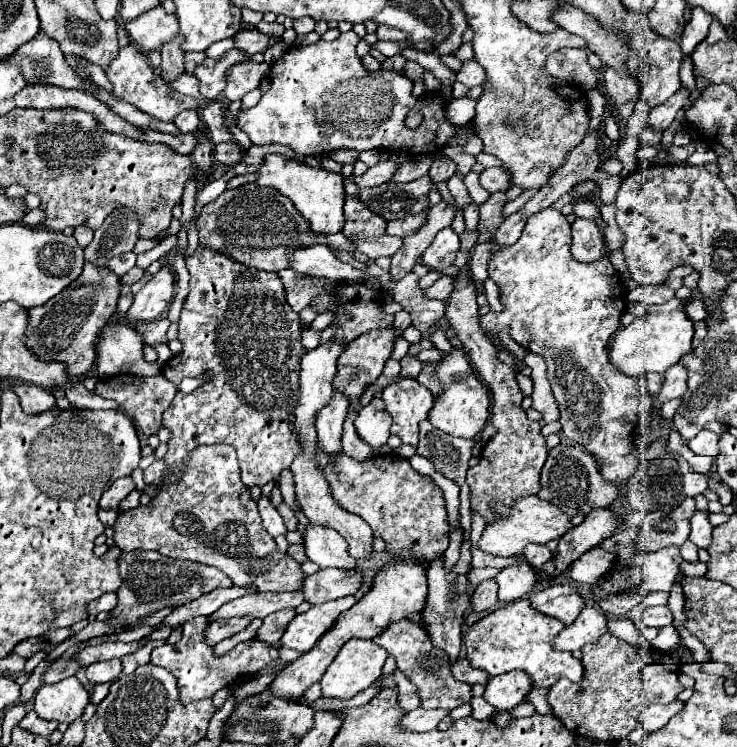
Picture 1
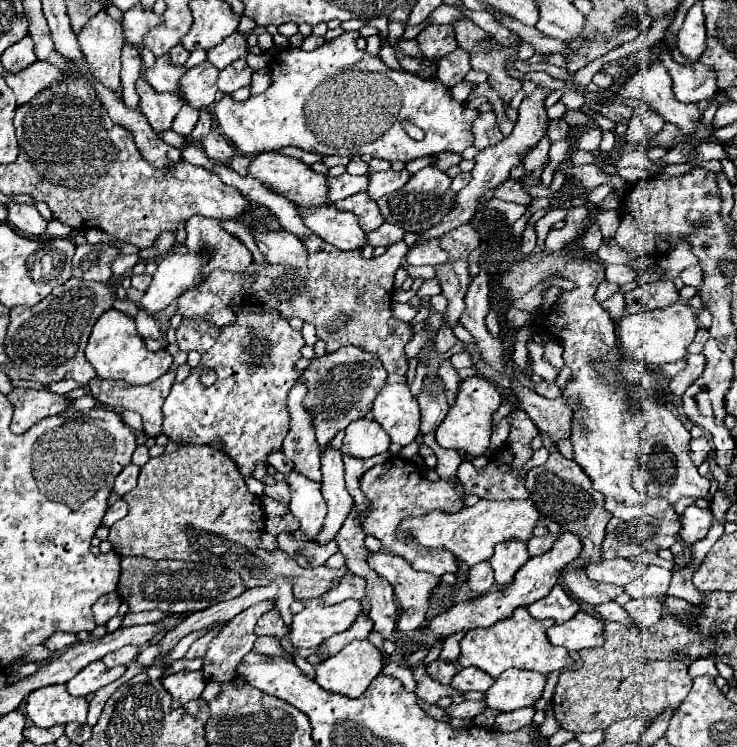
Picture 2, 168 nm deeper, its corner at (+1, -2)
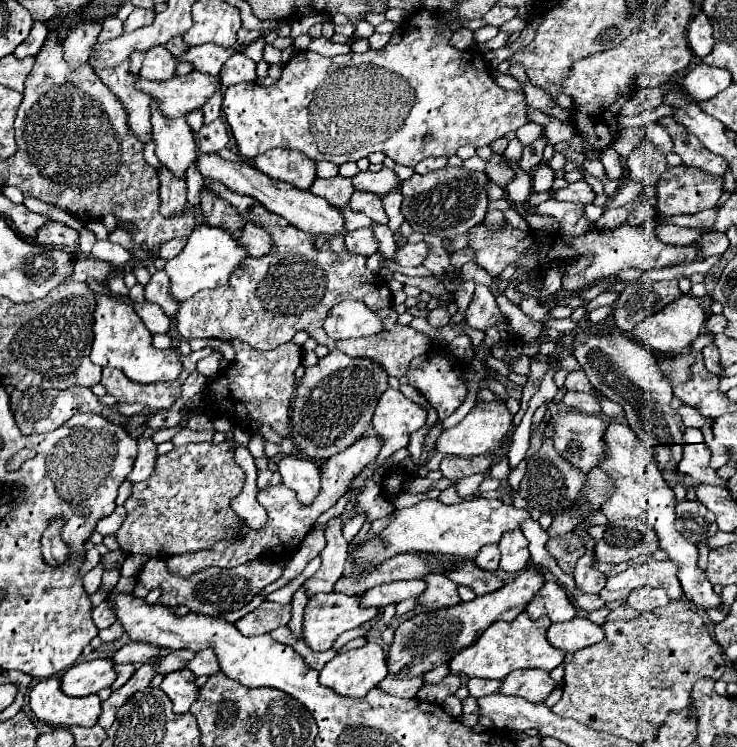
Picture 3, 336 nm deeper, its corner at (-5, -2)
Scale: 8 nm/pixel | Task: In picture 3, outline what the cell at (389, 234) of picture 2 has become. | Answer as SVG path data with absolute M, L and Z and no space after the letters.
M364 227L364 229L356 229L352 233L348 233L344 237L346 241L346 249L352 251L352 253L358 253L358 255L372 255L378 251L378 243L374 239L374 233L372 233L372 227Z

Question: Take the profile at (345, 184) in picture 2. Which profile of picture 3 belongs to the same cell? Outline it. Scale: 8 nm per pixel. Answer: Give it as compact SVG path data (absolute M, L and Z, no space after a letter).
M338 175L338 177L332 177L332 179L316 177L308 191L318 195L318 197L324 197L332 207L342 207L350 201L350 197L354 193L354 187L352 187L350 179Z

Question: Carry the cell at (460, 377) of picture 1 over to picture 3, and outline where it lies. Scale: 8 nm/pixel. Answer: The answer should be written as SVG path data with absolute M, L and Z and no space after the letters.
M478 401L474 405L474 409L454 427L446 429L438 439L436 439L436 451L444 453L444 455L456 455L456 457L478 457L484 453L494 453L500 449L504 437L514 429L512 423L514 415L506 409L506 405L502 401Z

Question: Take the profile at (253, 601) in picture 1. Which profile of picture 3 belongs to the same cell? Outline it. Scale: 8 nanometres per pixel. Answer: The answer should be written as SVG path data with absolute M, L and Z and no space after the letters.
M204 649L204 651L198 651L196 657L194 657L186 667L188 667L196 677L200 677L200 675L210 677L210 675L218 673L218 659L216 659L216 655L212 653L212 649Z

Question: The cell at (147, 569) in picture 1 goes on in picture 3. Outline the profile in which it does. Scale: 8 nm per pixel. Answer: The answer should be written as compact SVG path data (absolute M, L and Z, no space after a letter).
M152 557L142 567L142 571L138 575L138 581L142 581L142 585L146 589L160 587L162 589L160 603L166 605L166 607L174 609L178 605L186 605L190 611L218 617L218 615L226 615L226 613L242 609L244 605L248 605L252 601L254 595L258 595L266 585L274 583L280 577L282 577L282 565L278 565L276 561L270 561L270 559L254 559L254 561L248 561L248 563L238 565L234 569L210 567L210 569L198 571L190 579L182 579L180 575L172 575L166 569L166 563L162 559Z

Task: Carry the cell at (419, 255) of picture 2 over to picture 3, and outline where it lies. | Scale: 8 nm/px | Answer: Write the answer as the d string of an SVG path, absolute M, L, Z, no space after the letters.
M422 241L422 243L416 243L416 245L410 245L410 243L404 243L402 247L398 245L396 249L396 257L394 257L394 263L396 265L402 265L402 267L416 267L416 265L422 265L424 257L428 255L428 245Z

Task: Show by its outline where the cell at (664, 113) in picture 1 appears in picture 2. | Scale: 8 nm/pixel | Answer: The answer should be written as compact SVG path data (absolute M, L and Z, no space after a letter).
M656 43L652 49L658 61L668 69L670 77L674 79L674 95L678 101L694 103L694 101L706 101L712 95L716 95L718 91L716 75L710 67L702 63L680 65L670 57L668 49L662 47L660 43Z

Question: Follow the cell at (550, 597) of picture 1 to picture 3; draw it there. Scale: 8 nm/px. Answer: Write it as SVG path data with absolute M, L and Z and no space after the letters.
M546 581L536 597L526 605L526 613L530 615L530 619L540 619L542 615L548 615L552 623L556 623L570 621L576 615L576 609L556 581Z

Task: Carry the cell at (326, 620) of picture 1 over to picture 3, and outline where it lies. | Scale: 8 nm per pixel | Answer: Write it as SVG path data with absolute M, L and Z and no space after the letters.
M318 593L314 595L304 611L304 641L312 651L328 651L336 637L348 629L360 627L366 621L372 621L378 615L376 607L362 607L360 597L348 597L342 593Z

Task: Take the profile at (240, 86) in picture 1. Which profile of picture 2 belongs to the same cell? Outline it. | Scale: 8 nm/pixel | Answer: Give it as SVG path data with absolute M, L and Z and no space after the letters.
M240 63L240 65L228 65L226 69L220 71L220 77L218 77L218 87L222 93L230 95L242 87L248 87L250 85L250 77L252 77L252 69L246 65L246 63Z

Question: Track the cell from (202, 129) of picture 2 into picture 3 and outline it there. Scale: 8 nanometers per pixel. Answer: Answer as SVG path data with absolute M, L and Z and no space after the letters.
M218 89L212 99L208 99L208 103L204 103L202 111L204 111L204 123L212 123L214 119L220 117L220 107L222 107L222 91Z

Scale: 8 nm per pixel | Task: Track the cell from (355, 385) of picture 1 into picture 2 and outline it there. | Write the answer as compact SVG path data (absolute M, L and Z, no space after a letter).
M342 347L334 353L326 353L320 359L314 359L308 369L302 373L308 385L308 395L304 399L304 407L314 411L314 427L316 437L322 447L334 439L334 435L346 429L352 421L368 415L374 397L386 385L386 369L376 359L376 355L362 351L362 347Z

